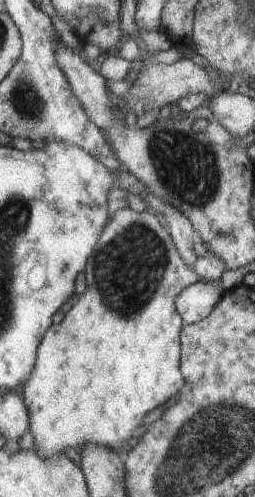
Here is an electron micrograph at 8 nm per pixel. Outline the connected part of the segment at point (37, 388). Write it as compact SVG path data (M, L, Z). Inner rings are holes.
M124 207L113 214L105 229L101 232L95 248L93 258L89 258L85 266L87 276L87 290L75 302L75 306L65 314L63 322L53 326L41 340L39 350L36 351L36 360L30 376L23 384L23 403L28 411L30 432L35 438L35 448L41 457L49 457L56 453L65 454L65 448L71 447L80 450L85 445L105 445L116 450L133 437L134 431L141 425L141 419L147 412L167 404L169 398L181 388L184 379L179 370L180 366L180 333L182 319L176 310L177 296L191 284L199 281L198 275L187 267L179 257L175 244L165 226L161 225L158 218L151 211L135 212L130 207Z

